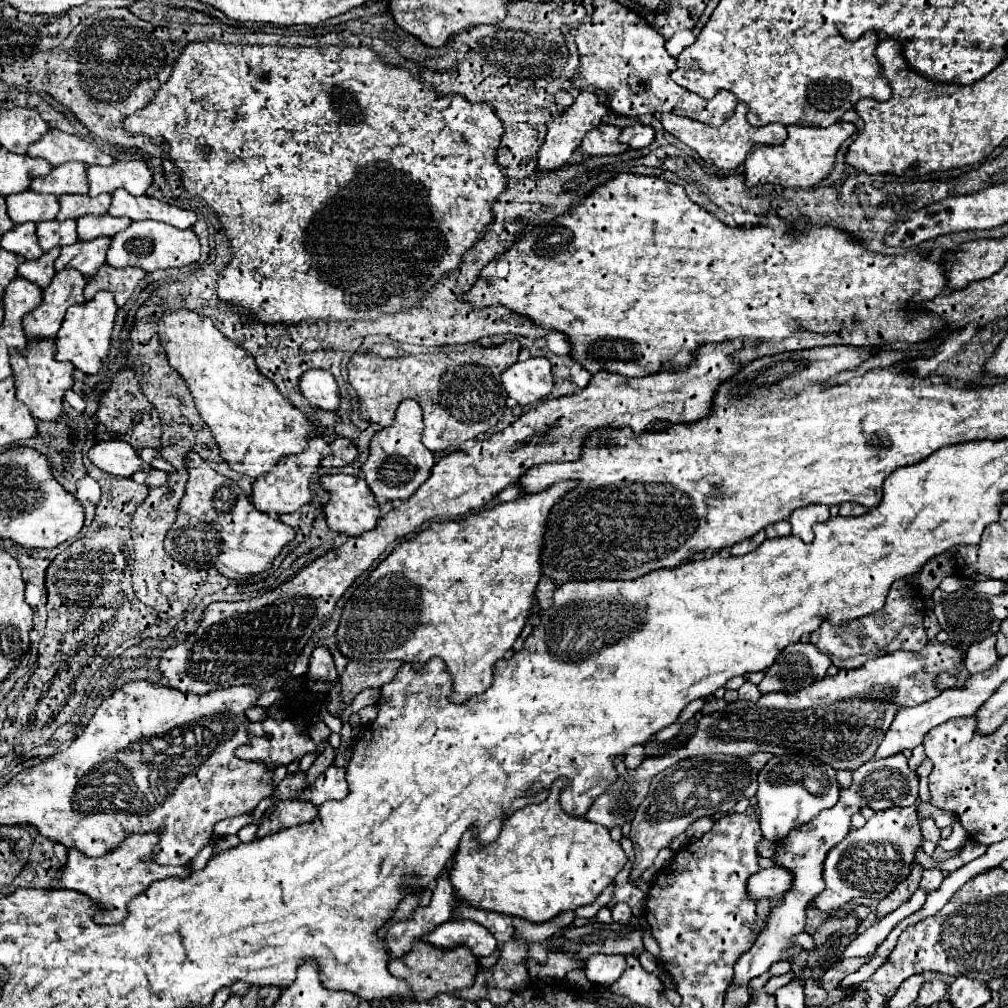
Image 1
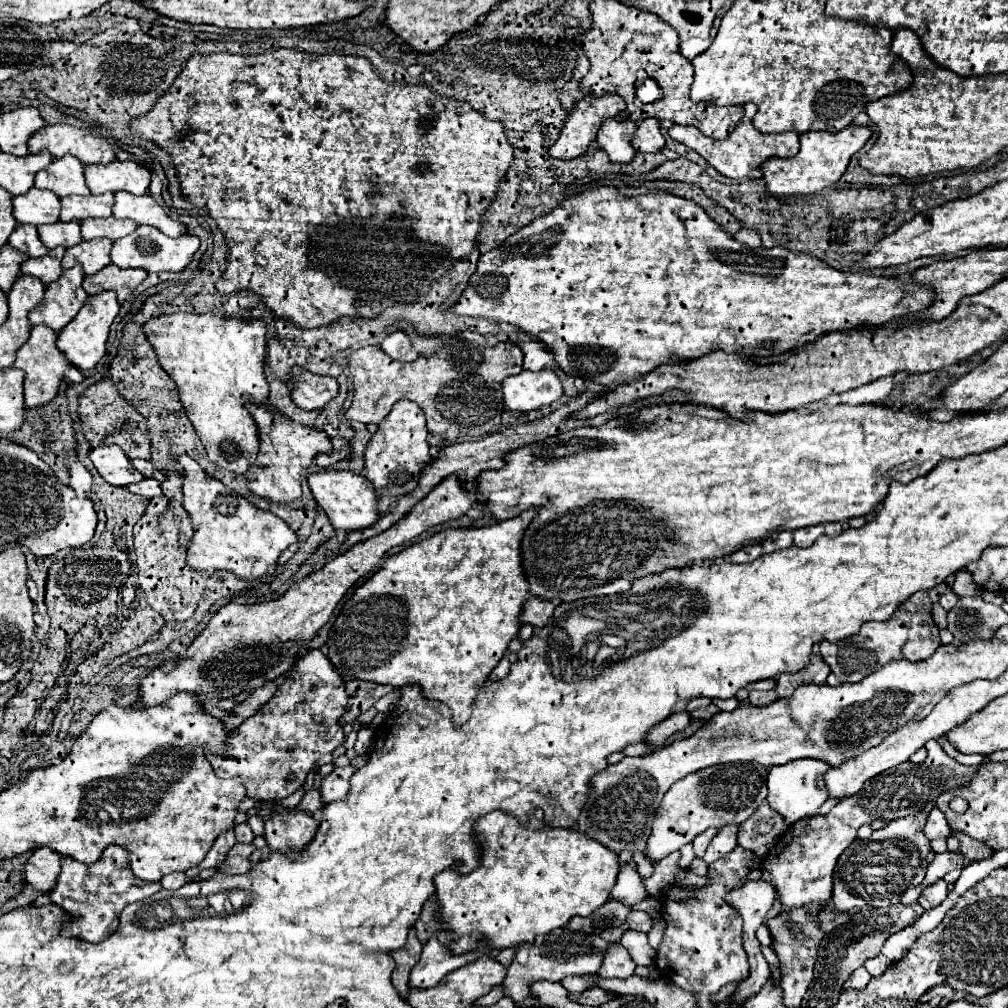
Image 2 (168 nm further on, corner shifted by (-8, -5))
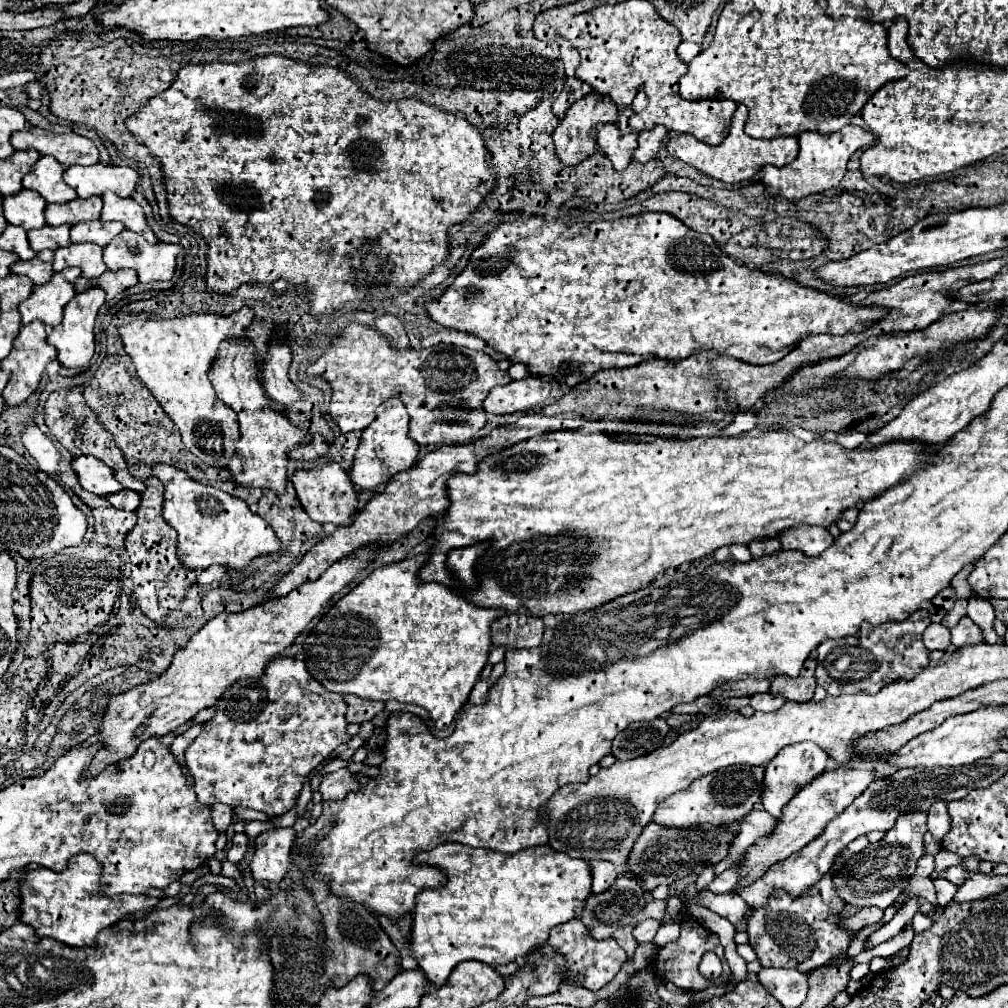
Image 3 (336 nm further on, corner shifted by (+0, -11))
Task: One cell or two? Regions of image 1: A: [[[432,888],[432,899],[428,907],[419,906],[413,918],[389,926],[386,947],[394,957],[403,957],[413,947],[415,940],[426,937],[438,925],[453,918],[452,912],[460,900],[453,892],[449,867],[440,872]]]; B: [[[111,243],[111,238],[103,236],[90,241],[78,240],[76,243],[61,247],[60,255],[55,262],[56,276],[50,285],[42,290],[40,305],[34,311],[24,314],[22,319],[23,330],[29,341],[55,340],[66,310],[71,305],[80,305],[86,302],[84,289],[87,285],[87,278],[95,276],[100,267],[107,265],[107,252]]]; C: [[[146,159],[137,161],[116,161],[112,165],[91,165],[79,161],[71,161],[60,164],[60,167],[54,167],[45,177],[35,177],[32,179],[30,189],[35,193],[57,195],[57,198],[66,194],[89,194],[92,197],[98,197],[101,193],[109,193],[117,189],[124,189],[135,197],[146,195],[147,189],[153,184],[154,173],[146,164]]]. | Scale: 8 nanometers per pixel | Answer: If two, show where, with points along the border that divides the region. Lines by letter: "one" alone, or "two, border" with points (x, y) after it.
A: one
B: two, border (57, 272), (67, 267), (75, 268), (86, 278)
C: two, border (87, 166), (86, 174), (89, 193)

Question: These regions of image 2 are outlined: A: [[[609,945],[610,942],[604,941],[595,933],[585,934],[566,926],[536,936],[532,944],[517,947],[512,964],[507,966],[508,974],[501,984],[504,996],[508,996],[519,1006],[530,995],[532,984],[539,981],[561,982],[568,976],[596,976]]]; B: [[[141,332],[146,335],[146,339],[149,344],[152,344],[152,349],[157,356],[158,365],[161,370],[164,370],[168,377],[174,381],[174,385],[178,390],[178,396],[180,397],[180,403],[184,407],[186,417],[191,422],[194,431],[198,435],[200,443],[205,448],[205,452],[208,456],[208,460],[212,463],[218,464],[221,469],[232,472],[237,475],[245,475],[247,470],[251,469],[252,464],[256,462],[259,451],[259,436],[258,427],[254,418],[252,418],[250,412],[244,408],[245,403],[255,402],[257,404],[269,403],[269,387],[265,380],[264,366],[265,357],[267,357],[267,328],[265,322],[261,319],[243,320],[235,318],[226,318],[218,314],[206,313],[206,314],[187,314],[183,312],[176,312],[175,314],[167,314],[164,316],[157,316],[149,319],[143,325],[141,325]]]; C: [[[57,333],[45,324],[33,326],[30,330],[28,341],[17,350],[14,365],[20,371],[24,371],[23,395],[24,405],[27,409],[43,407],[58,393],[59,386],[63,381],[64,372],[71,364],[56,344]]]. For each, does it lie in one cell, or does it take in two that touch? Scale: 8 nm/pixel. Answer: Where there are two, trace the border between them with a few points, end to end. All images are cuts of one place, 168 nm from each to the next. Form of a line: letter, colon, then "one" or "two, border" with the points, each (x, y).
A: one
B: one
C: one

